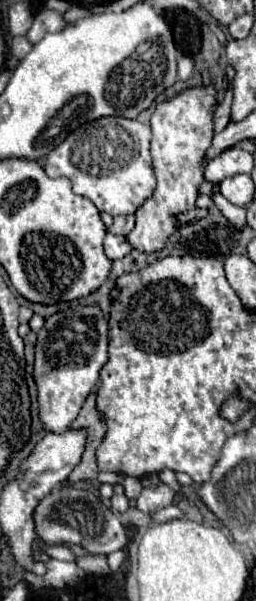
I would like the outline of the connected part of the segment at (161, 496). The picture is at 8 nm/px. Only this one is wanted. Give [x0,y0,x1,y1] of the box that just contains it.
[137,482,175,514]

